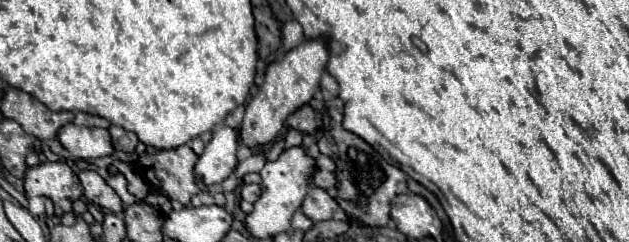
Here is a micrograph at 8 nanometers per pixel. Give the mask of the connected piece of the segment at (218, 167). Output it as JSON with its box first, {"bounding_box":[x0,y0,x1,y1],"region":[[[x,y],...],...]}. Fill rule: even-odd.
{"bounding_box":[195,127,239,187],"region":[[[223,127],[223,129],[215,131],[213,139],[205,145],[205,151],[203,151],[203,155],[199,157],[199,161],[195,165],[195,179],[201,181],[201,183],[205,183],[207,187],[223,183],[233,173],[233,169],[237,165],[237,159],[235,159],[237,147],[239,147],[239,133],[235,129]]]}

